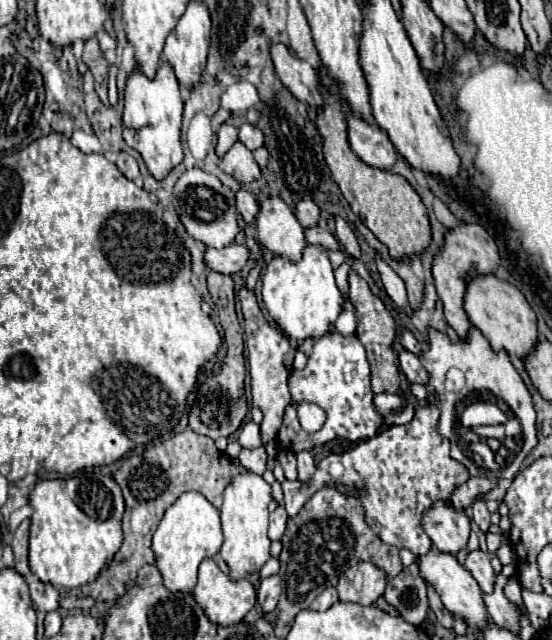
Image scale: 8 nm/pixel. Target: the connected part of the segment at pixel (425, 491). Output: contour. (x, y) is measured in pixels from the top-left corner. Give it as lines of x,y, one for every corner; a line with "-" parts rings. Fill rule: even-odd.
434,404
418,406
408,424
390,426
378,436
362,440
348,452
322,458
308,482
300,484
300,480
284,480
282,490
288,516
296,516
316,490
334,486
338,492
360,500
366,514
366,524
382,542
396,548
408,548
416,556
426,554
432,548
432,542
422,530
424,510
436,500
450,498
452,490
470,478
466,466
450,458
450,442
436,432
438,416
440,412
-
396,526
404,528
396,532

